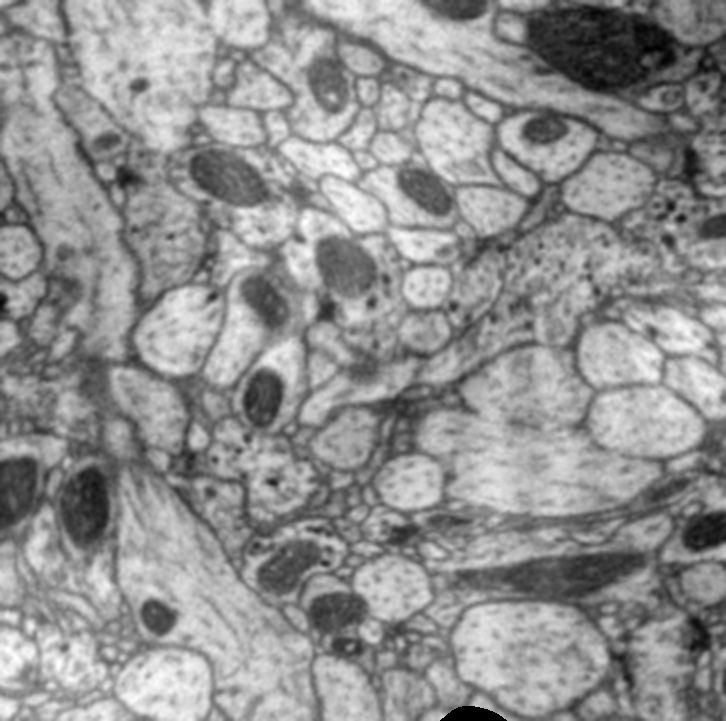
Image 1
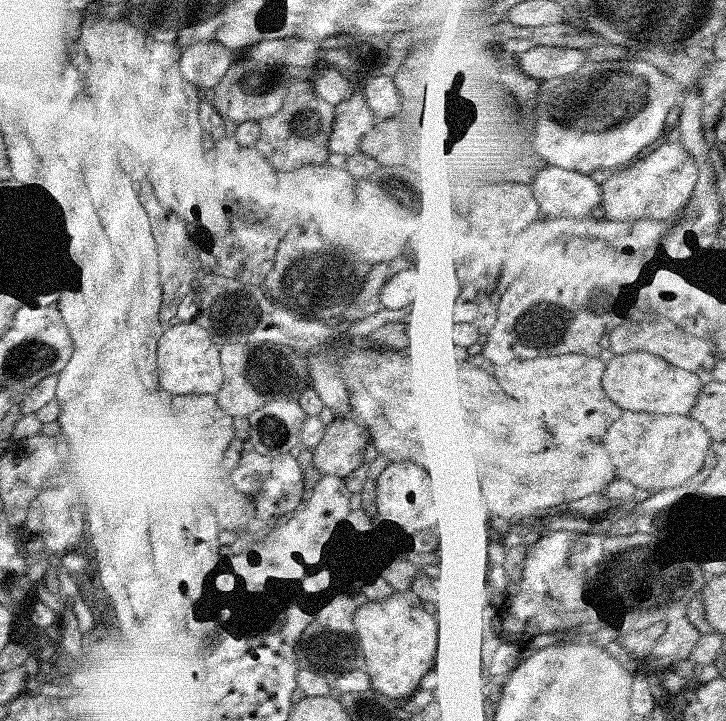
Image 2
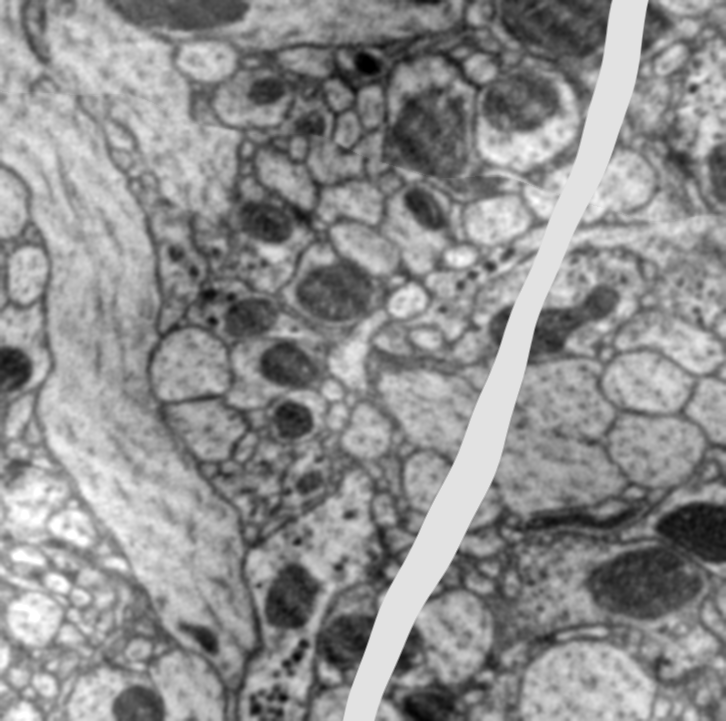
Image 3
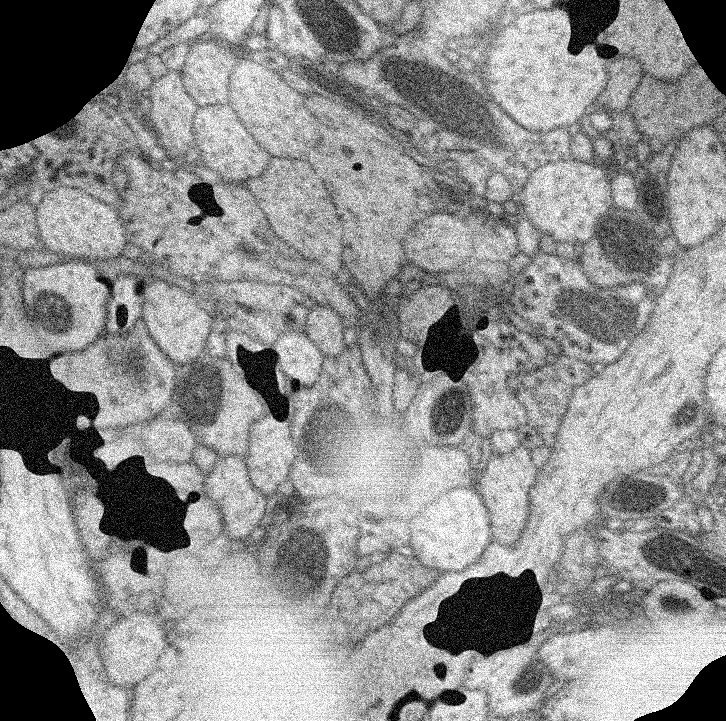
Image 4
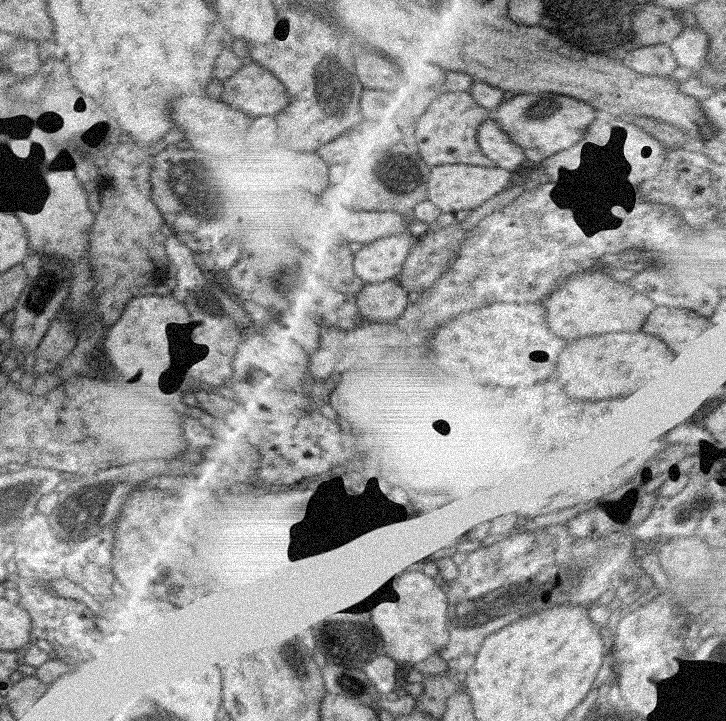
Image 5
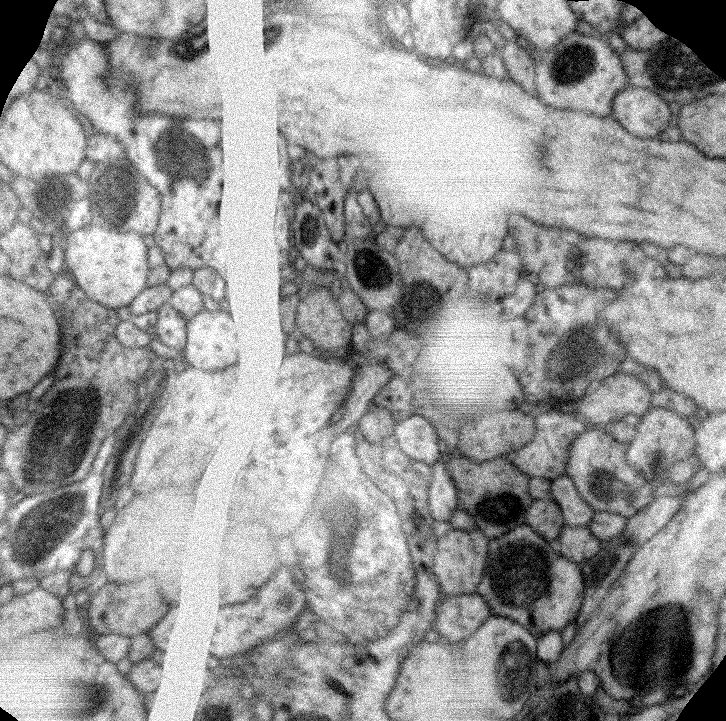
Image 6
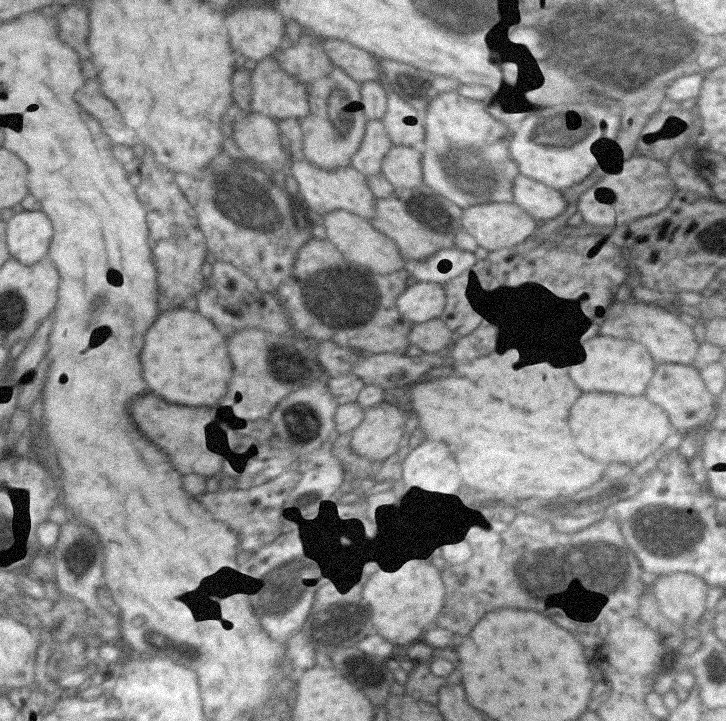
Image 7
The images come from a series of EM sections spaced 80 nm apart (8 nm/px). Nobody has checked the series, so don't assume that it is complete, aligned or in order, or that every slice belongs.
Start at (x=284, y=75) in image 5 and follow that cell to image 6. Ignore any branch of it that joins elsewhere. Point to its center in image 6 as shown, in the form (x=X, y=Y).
(x=607, y=482)

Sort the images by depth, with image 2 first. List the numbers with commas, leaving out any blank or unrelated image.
2, 3, 6, 7, 4, 1, 5

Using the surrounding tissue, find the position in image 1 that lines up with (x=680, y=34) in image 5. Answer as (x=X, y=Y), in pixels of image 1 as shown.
(x=688, y=72)

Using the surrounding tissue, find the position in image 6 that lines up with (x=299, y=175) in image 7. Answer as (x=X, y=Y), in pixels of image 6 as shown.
(x=586, y=413)

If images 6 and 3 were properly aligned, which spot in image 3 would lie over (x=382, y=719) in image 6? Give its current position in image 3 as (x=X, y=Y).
(x=655, y=197)

